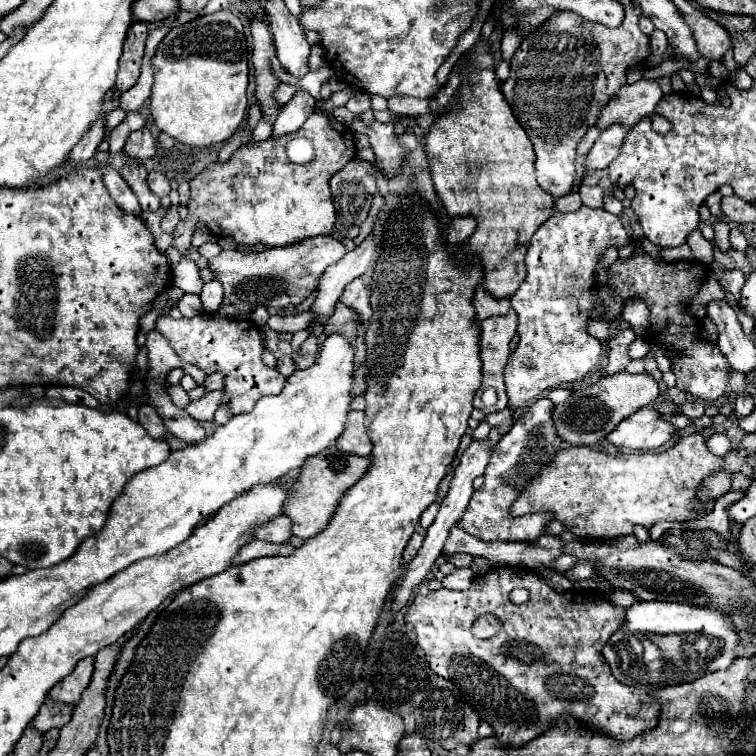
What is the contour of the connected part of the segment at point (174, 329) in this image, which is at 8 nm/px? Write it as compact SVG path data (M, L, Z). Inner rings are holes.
M160 314L156 330L168 338L184 362L196 364L208 374L220 372L224 376L226 396L222 404L228 406L232 414L250 412L262 396L278 394L284 386L284 376L278 370L264 366L260 358L264 346L258 326L252 320L234 320L216 314L198 314L194 318L172 318L170 314Z

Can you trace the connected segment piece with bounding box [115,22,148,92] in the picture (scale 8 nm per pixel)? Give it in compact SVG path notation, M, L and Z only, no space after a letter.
M134 22L132 28L128 28L128 36L124 38L124 48L120 56L120 70L117 72L115 82L115 88L120 92L132 88L140 76L146 36L148 36L148 28L144 22Z

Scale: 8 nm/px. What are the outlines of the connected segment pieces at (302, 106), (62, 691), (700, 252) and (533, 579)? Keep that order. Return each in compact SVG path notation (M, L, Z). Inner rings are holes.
M304 90L296 92L296 96L280 110L272 128L272 138L280 138L284 134L300 130L302 124L308 120L308 116L314 114L314 104L316 100L308 92Z
M94 658L80 660L80 664L76 664L76 668L72 670L72 674L68 674L64 680L60 680L60 684L56 684L56 688L52 688L52 692L48 694L48 698L64 702L64 704L78 702L80 694L90 684L92 670L94 670Z
M694 230L694 232L688 236L688 246L692 248L692 252L694 252L694 258L696 258L700 264L709 265L714 260L713 243L709 242L705 238L702 238L700 230Z
M502 566L476 576L472 586L462 592L440 588L428 596L416 594L414 602L406 610L406 622L414 626L418 644L422 646L430 668L438 676L452 680L462 690L468 704L476 710L480 720L494 728L504 746L516 748L530 742L548 730L548 720L556 720L562 714L572 716L592 732L602 732L604 736L616 740L632 740L654 728L658 722L662 708L660 700L652 698L650 692L644 692L644 688L620 684L612 676L608 662L600 652L600 648L608 642L608 636L612 636L612 632L616 632L616 628L624 622L624 608L614 606L598 592L556 592L534 570ZM514 588L526 588L530 592L530 600L522 606L514 606L508 600L508 594ZM486 612L498 616L504 628L494 638L478 640L472 636L472 622Z

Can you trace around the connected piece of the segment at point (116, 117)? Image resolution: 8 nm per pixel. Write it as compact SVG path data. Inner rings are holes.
M120 107L109 112L107 114L107 122L105 125L105 136L108 136L111 131L118 126L126 117L126 112L124 112Z

